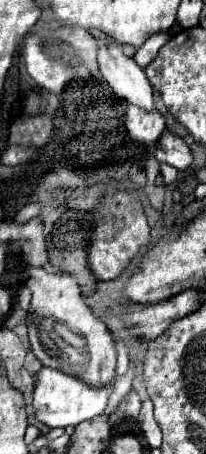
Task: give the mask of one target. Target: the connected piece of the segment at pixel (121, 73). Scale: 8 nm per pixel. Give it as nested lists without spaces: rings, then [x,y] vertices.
[[[98,40],[100,54],[98,64],[100,72],[114,92],[114,82],[120,82],[120,92],[132,92],[132,102],[138,104],[144,110],[154,110],[154,92],[150,82],[146,82],[144,70],[134,62],[134,58],[128,58],[122,54],[120,46],[110,40]]]

